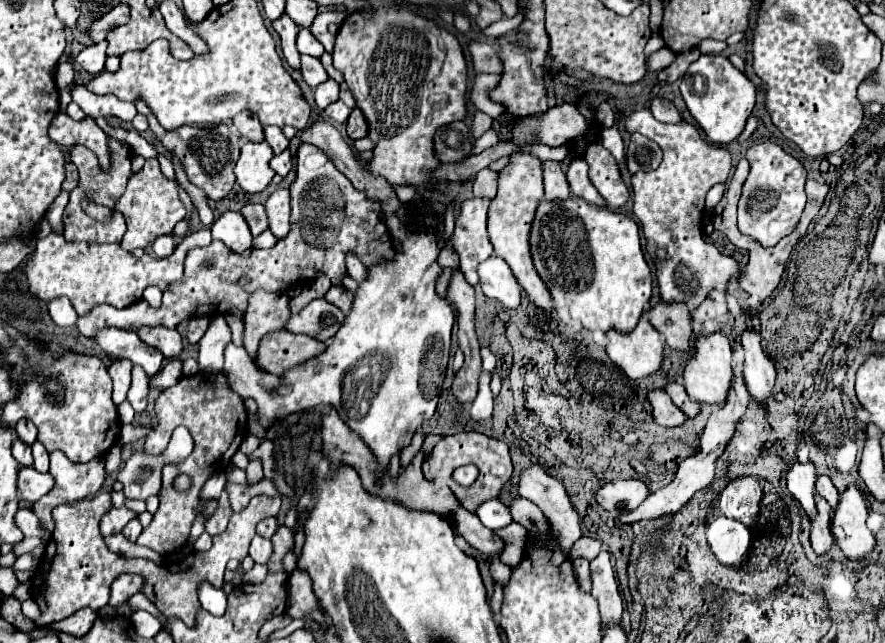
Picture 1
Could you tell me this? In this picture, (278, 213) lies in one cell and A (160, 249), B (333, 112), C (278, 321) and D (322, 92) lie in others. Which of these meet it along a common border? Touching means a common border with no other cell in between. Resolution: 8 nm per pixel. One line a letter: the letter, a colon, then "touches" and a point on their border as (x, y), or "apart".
A: apart
B: apart
C: apart
D: apart

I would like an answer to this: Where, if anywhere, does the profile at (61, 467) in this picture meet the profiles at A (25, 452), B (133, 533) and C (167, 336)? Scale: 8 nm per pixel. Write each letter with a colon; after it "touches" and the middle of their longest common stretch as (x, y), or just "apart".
A: apart
B: apart
C: apart

